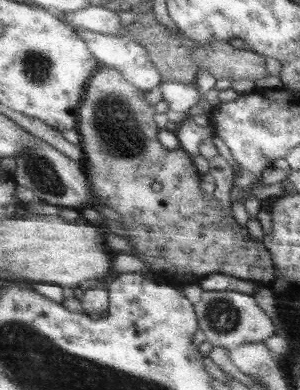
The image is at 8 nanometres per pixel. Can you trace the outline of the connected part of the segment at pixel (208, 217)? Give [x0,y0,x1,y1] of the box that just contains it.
[75,66,276,288]

